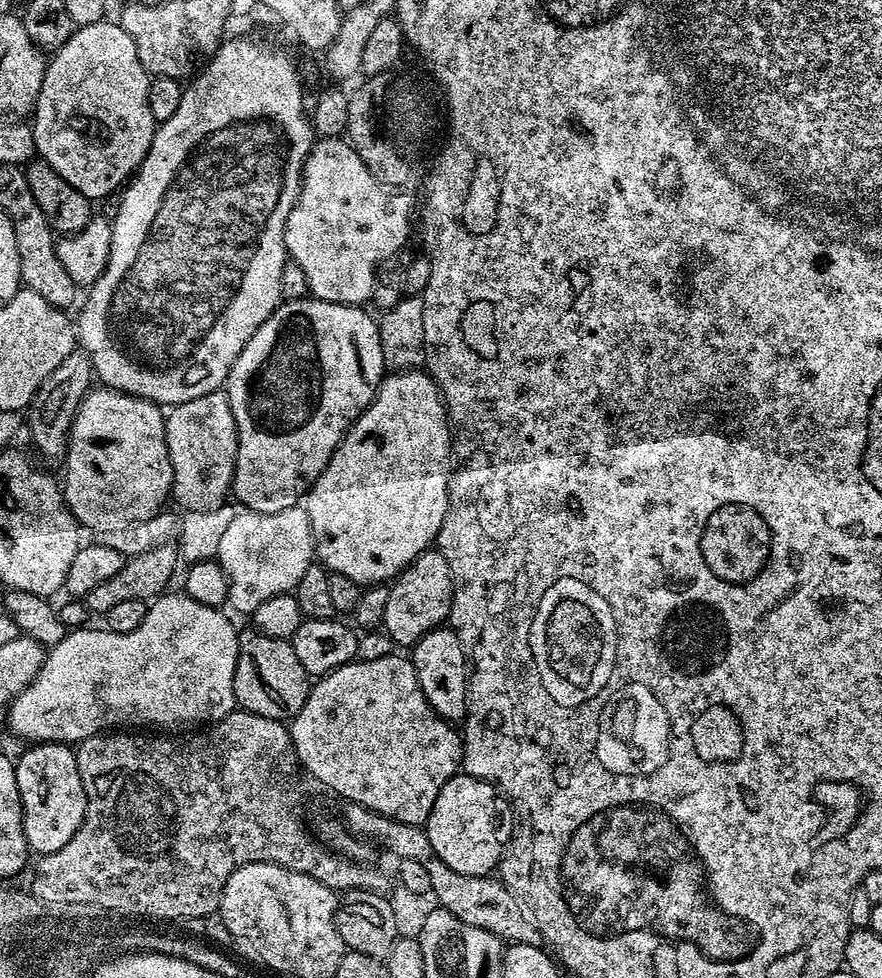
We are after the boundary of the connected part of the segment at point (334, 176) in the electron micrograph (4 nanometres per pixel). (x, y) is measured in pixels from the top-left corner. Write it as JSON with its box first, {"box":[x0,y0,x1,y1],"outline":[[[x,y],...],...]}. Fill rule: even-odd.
{"box":[284,138,412,306],"outline":[[[320,138],[313,143],[300,173],[300,193],[290,210],[290,218],[286,218],[284,250],[302,266],[308,291],[315,299],[353,306],[371,301],[381,260],[397,255],[408,240],[408,223],[412,220],[412,200],[408,196],[411,195],[407,191],[389,190],[379,184],[347,139]]]}

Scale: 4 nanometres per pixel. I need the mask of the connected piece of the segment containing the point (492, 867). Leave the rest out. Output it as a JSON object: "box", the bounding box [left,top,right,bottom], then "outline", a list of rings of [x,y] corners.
{"box":[426,774,502,876],"outline":[[[467,774],[451,776],[438,790],[434,806],[426,821],[426,831],[434,854],[458,870],[458,874],[467,876],[486,876],[497,871],[502,859],[502,840],[496,833],[496,800],[498,792],[485,780],[479,780]]]}

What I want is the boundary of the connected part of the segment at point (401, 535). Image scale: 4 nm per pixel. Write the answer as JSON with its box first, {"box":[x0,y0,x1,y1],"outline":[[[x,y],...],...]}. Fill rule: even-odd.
{"box":[306,370,454,586],"outline":[[[424,370],[411,372],[394,372],[385,375],[380,381],[380,387],[376,395],[372,397],[372,403],[357,420],[352,423],[348,433],[342,438],[342,442],[334,450],[326,470],[312,484],[306,497],[306,511],[308,521],[312,527],[312,542],[314,556],[317,561],[329,573],[337,576],[345,576],[361,586],[371,586],[391,582],[404,571],[408,565],[414,563],[420,555],[433,547],[436,536],[440,532],[442,522],[448,513],[448,482],[454,471],[454,453],[452,450],[452,433],[448,422],[448,413],[444,401],[440,395],[440,389],[436,387],[435,380]]]}

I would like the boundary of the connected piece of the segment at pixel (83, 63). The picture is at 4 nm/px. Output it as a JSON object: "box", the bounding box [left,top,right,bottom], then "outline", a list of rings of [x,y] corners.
{"box":[30,18,158,202],"outline":[[[105,18],[93,24],[79,25],[68,41],[51,53],[42,78],[42,90],[30,120],[39,159],[58,170],[58,174],[62,174],[74,190],[93,202],[110,195],[116,187],[119,189],[135,173],[146,158],[158,127],[148,105],[150,77],[142,62],[138,62],[134,38],[122,30],[119,22],[112,21],[111,24],[110,20]]]}

